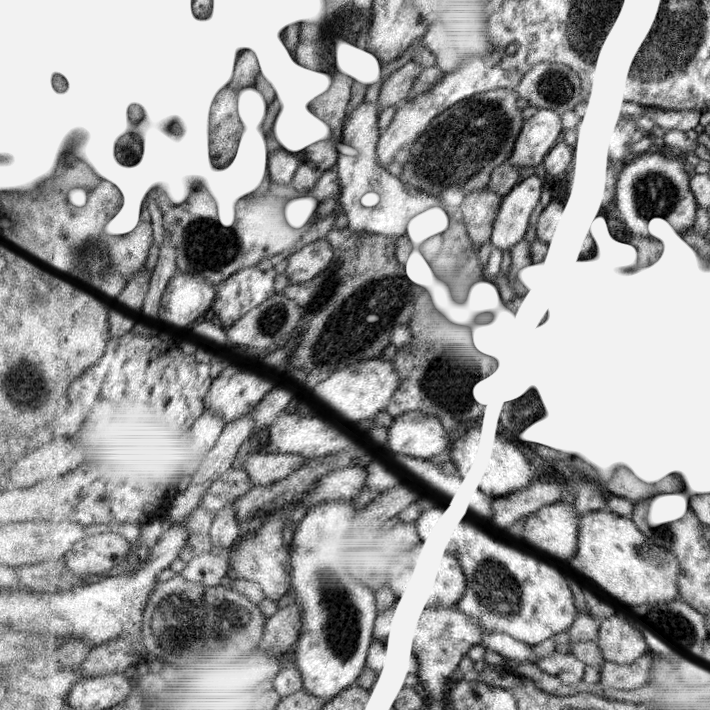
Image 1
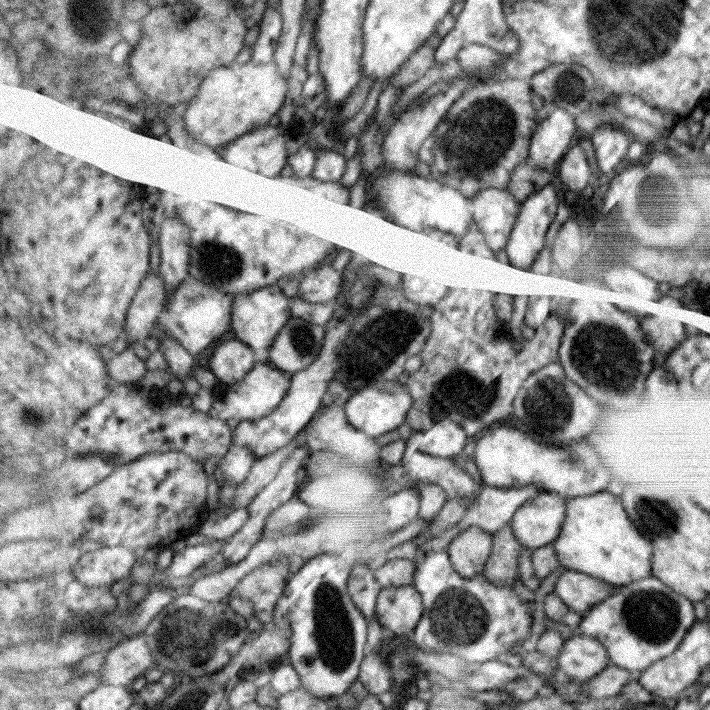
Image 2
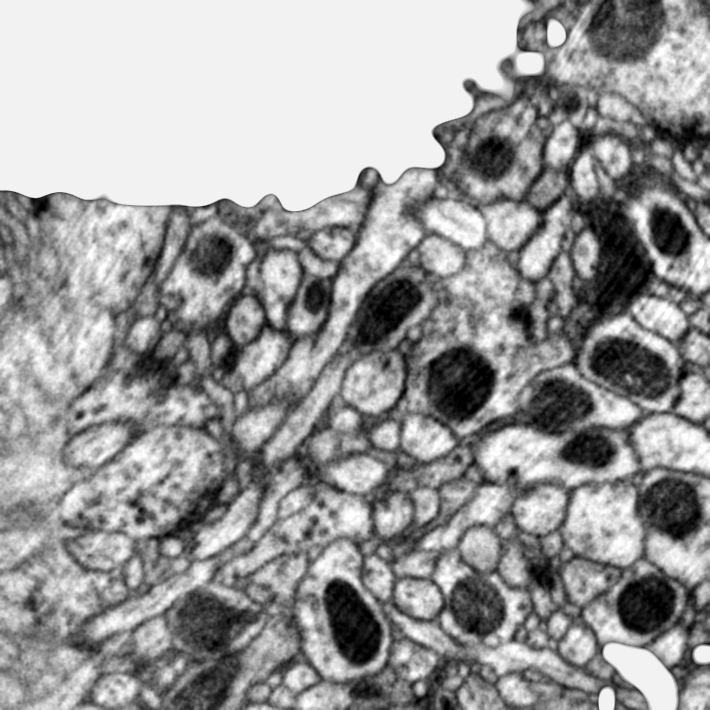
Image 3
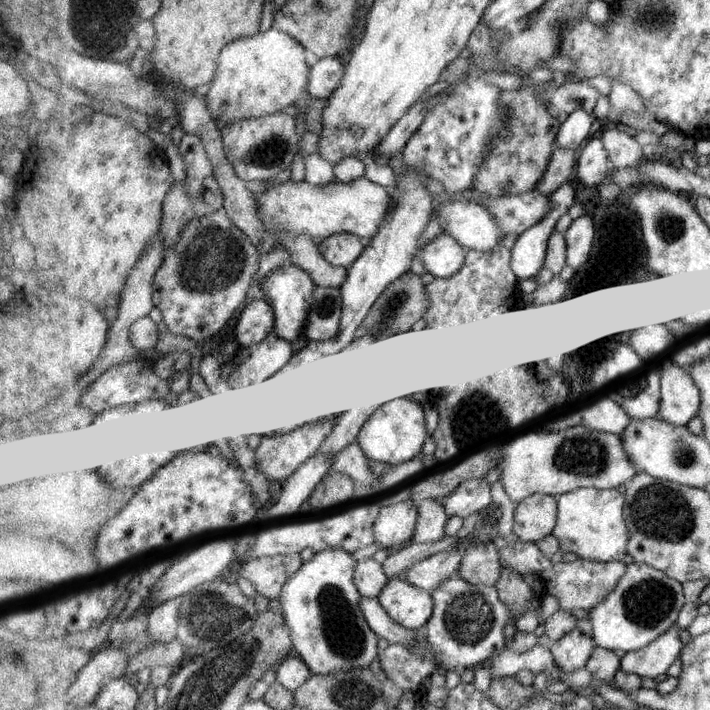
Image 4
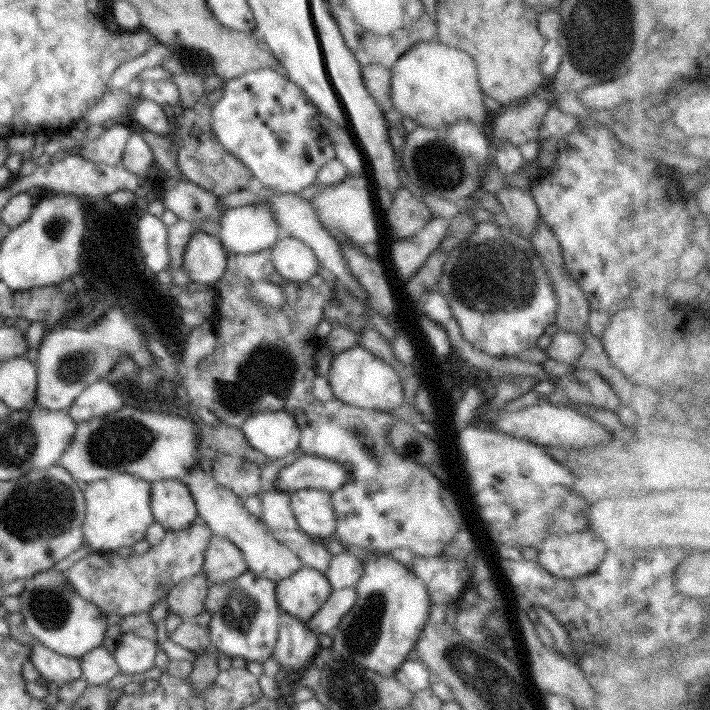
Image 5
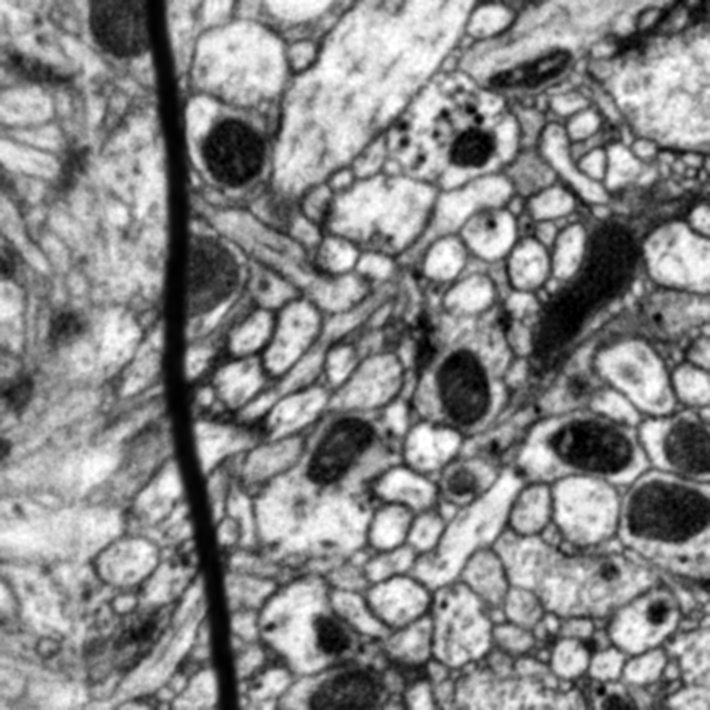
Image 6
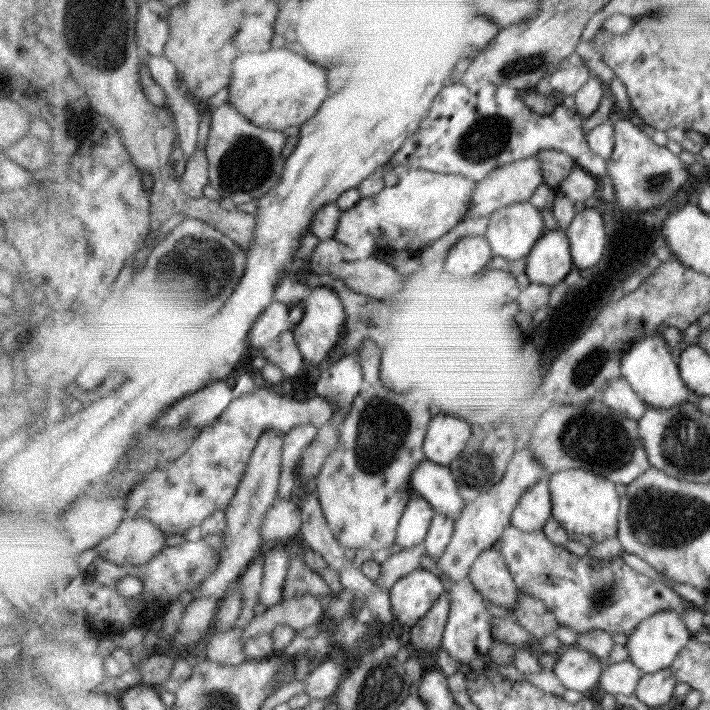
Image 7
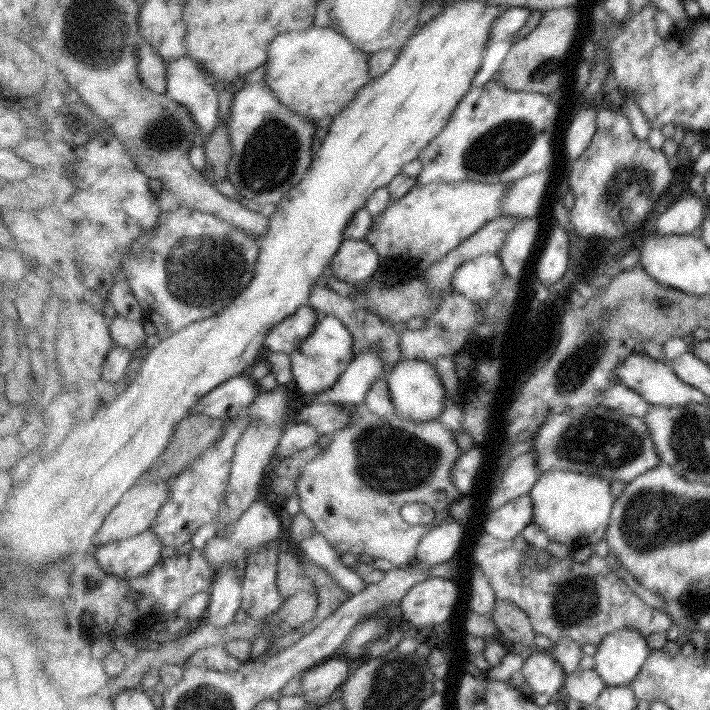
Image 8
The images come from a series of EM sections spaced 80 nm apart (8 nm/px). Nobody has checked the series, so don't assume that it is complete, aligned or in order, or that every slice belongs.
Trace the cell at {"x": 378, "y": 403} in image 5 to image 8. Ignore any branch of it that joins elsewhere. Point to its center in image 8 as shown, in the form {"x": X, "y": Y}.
{"x": 417, "y": 389}

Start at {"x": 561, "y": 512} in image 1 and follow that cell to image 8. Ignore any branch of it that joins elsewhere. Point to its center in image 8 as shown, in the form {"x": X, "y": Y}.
{"x": 512, "y": 519}

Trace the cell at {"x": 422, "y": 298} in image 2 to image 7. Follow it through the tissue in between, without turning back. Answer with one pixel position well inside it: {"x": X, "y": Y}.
{"x": 469, "y": 256}

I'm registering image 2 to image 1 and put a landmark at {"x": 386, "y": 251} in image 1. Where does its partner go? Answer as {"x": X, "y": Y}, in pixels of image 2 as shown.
{"x": 391, "y": 284}

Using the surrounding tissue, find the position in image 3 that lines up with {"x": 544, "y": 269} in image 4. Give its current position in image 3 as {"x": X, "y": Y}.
{"x": 553, "y": 281}

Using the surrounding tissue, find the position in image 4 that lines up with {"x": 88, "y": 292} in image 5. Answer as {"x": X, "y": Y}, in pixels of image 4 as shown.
{"x": 649, "y": 333}

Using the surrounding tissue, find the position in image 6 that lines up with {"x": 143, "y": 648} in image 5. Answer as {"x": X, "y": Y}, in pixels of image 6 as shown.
{"x": 561, "y": 649}

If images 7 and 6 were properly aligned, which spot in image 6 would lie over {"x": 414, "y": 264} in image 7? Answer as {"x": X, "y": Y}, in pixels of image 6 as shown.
{"x": 400, "y": 273}

